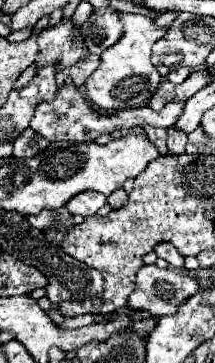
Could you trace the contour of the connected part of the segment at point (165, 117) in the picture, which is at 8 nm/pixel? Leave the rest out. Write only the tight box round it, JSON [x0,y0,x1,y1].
[30,84,184,144]

